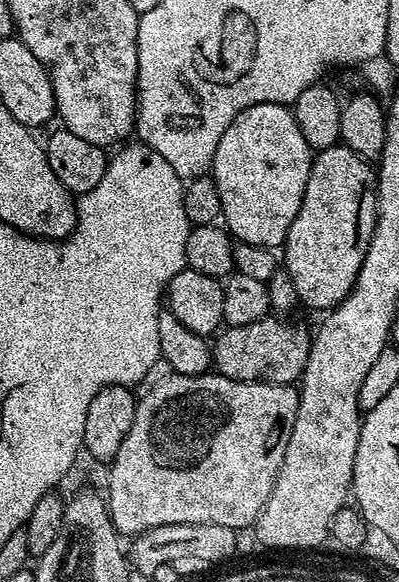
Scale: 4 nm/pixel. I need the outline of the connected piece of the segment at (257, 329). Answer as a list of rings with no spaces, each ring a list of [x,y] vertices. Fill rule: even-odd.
[[[268,314],[245,326],[224,327],[213,340],[213,368],[225,378],[254,384],[295,384],[305,370],[311,349],[310,331],[306,332],[291,318]]]

